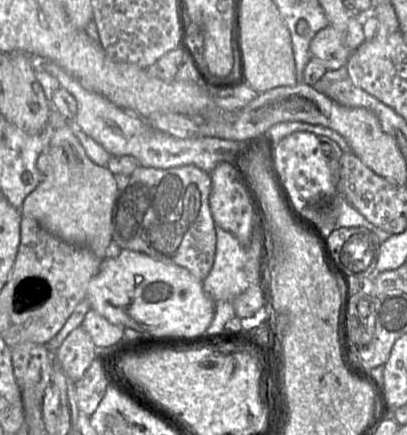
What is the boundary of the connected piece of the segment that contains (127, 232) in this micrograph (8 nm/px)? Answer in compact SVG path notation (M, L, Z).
M194 165L170 169L139 166L129 177L128 184L117 191L112 211L112 241L124 250L140 252L165 264L187 269L198 280L209 274L215 259L216 231L210 206L211 176Z

